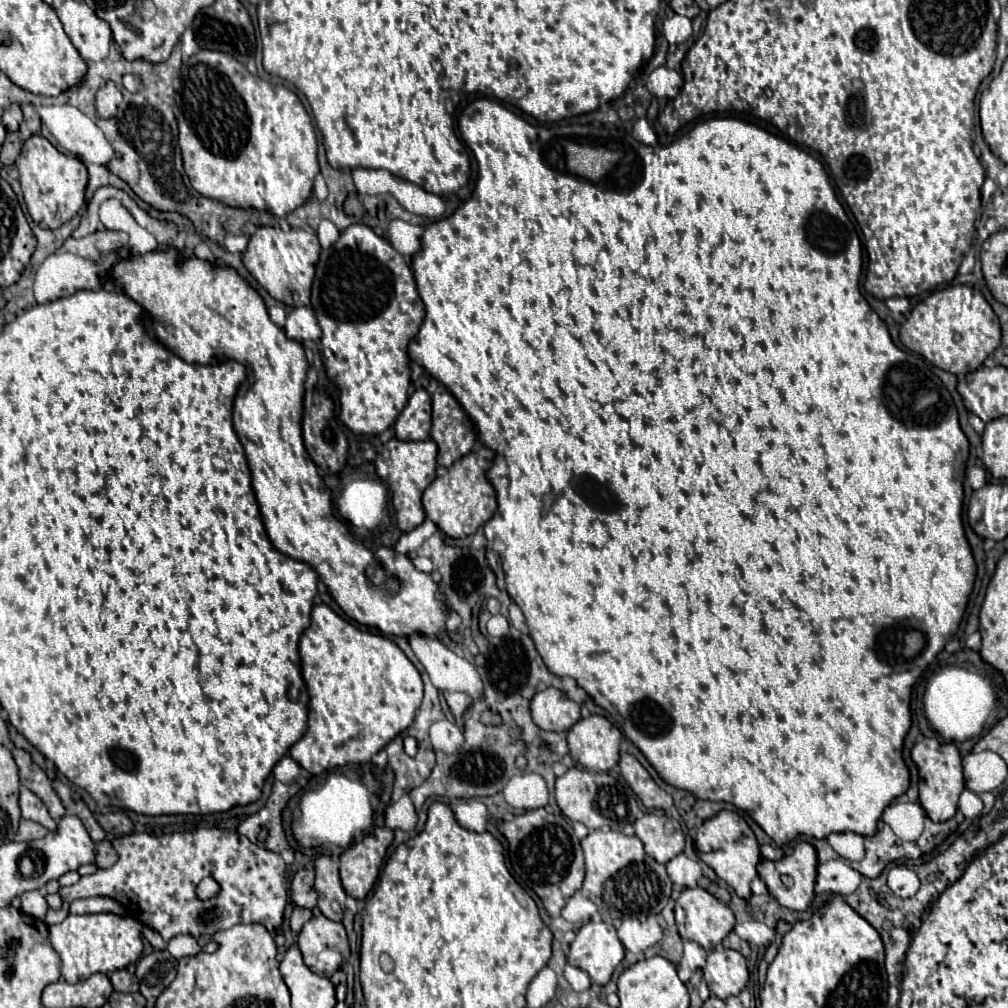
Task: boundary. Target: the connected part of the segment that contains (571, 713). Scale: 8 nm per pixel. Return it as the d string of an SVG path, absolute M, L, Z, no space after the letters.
M547 687L543 691L537 691L531 699L531 715L537 727L543 731L561 733L581 719L581 709L563 691Z

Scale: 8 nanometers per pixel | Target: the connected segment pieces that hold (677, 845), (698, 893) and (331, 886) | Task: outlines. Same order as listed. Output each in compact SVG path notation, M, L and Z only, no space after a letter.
M645 813L635 821L635 835L643 841L647 855L659 863L671 861L685 847L685 835L677 819Z
M693 887L693 889L683 889L679 899L675 901L675 921L683 941L695 941L707 951L711 951L713 947L721 945L725 935L733 929L735 915L725 903L717 901L709 891L705 891L703 887Z
M319 855L315 859L315 891L319 895L317 907L333 921L343 919L345 889L339 879L339 863L331 855Z

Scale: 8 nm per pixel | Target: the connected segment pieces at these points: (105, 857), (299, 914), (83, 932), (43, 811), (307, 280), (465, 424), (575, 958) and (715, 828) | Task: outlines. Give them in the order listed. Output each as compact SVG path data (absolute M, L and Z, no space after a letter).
M103 839L103 841L99 841L99 843L95 845L95 855L97 855L95 863L97 863L99 867L111 867L111 865L119 859L119 855L117 855L117 851L113 849L113 845L111 845L109 839Z
M295 907L295 909L293 909L293 915L291 915L291 929L293 929L295 933L299 933L299 931L301 931L301 927L303 927L311 917L313 917L313 915L311 915L311 911L309 911L309 909Z
M115 913L95 915L67 915L61 923L49 927L53 949L63 961L63 977L67 983L77 983L91 977L93 973L111 973L137 963L143 951L141 923L133 917L121 917Z
M21 787L19 789L19 807L21 807L21 817L23 819L31 819L31 821L37 821L41 825L45 825L49 831L55 831L57 823L51 819L45 803L33 795L33 791L29 791L27 787Z
M261 225L249 237L247 249L243 253L243 263L251 271L251 275L269 291L271 297L283 301L287 307L301 307L309 305L311 283L319 253L321 253L319 239L311 231L303 231L299 227L283 231L279 227Z
M439 385L433 395L431 439L439 445L437 465L441 467L451 467L457 459L467 455L475 443L475 431L467 415L443 385Z
M591 919L577 931L567 961L569 965L587 971L593 983L605 985L615 967L621 963L623 955L625 949L617 939L615 927L601 919Z
M719 811L713 819L707 819L695 835L695 849L697 857L705 861L723 881L727 881L735 893L743 899L749 899L751 895L751 881L757 877L757 863L761 861L759 845L755 841L753 831L745 823L741 815L735 811Z

